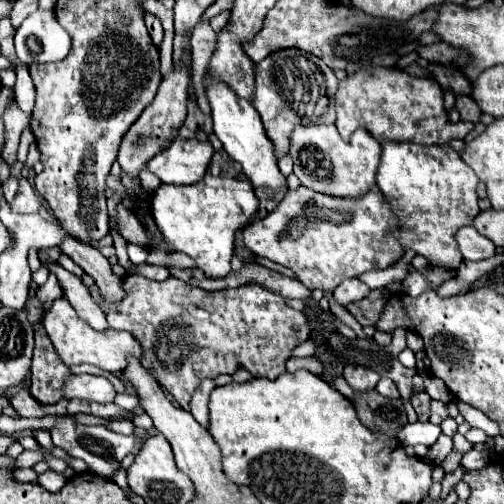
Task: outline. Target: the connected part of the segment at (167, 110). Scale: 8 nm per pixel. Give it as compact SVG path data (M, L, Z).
M180 62L180 68L172 68L170 74L162 78L162 84L158 88L154 102L144 108L140 118L132 124L132 128L126 132L126 136L122 140L122 146L118 152L118 162L124 172L138 176L142 166L150 158L154 158L162 150L162 146L168 144L168 140L172 138L172 132L182 126L182 122L186 120L188 86L190 86L190 72L188 72L188 64L184 64L184 62Z

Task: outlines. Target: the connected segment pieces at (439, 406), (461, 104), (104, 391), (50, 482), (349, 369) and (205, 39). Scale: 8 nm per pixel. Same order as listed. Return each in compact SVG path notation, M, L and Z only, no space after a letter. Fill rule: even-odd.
M432 400L432 412L430 412L430 422L432 424L440 424L442 420L446 420L448 418L448 408L446 408L446 404L442 404L442 402L436 402L436 400Z
M456 96L456 108L458 108L458 112L460 112L460 118L462 118L462 120L474 122L474 124L478 124L478 122L480 122L482 112L480 112L478 104L476 104L476 102L472 102L472 98L468 98L468 96Z
M80 374L80 376L70 376L66 386L64 386L64 396L70 398L84 398L84 400L94 400L94 402L112 402L114 400L114 386L108 378L104 376L90 376L90 374Z
M48 470L48 472L44 472L44 474L38 474L38 484L44 486L46 490L50 490L50 492L58 492L60 486L66 484L66 476L60 474L60 472Z
M346 364L344 368L344 378L346 382L358 390L358 392L368 392L374 390L376 382L380 380L380 374L376 374L372 368L368 366L356 366L356 364Z
M202 18L196 28L192 30L192 38L190 38L190 46L192 46L192 84L194 84L194 94L196 94L196 102L200 106L200 110L204 114L210 114L210 106L208 106L208 98L204 96L204 86L202 86L202 78L208 66L208 60L216 48L216 32L210 28L210 24Z

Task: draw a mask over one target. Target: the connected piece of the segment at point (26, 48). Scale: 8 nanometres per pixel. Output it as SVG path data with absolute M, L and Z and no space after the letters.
M36 10L28 16L14 36L16 56L24 64L32 62L58 62L70 50L68 32L56 22L54 12Z

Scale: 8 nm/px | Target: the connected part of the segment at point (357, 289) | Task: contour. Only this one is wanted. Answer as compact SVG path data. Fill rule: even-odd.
M350 278L350 280L344 280L340 282L340 286L332 292L334 294L334 300L340 304L340 306L346 306L354 300L360 300L362 296L366 296L370 292L370 288L366 284L362 284L358 278Z

